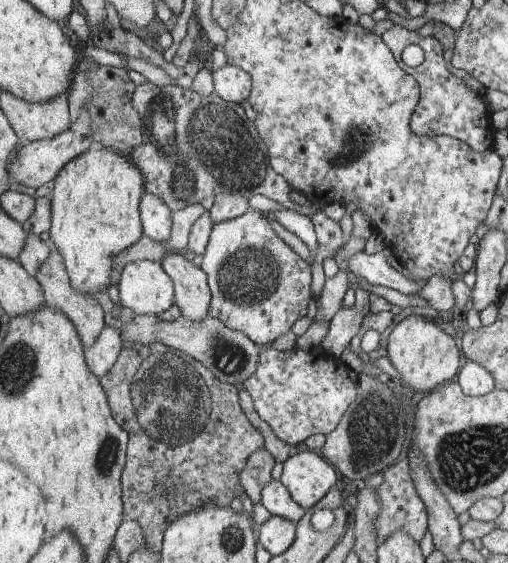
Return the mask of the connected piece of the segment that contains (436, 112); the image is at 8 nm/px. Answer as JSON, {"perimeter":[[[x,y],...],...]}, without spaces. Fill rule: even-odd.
{"perimeter":[[[400,23],[393,24],[382,36],[394,56],[398,58],[402,68],[417,79],[420,85],[420,100],[409,120],[409,127],[414,134],[420,136],[448,135],[465,142],[474,152],[483,153],[492,150],[492,134],[488,134],[488,112],[482,104],[480,95],[472,90],[462,79],[450,73],[447,62],[444,62],[439,40],[432,35],[421,36],[416,30],[407,30]],[[407,44],[418,44],[423,50],[423,60],[417,66],[406,65],[402,58],[402,52],[406,52]],[[442,62],[442,68],[432,70],[432,64]]]}

